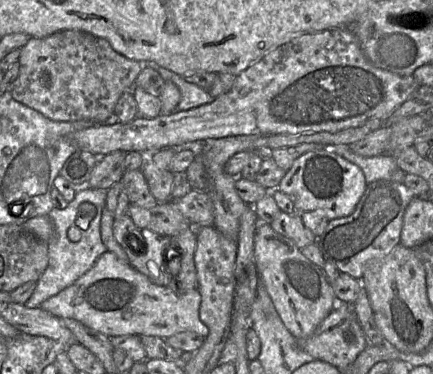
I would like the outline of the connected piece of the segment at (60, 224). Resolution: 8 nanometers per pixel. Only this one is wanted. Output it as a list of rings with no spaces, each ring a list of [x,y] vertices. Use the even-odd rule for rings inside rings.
[[[88,186],[79,188],[74,199],[64,209],[53,209],[48,213],[54,226],[54,235],[47,242],[48,266],[37,281],[31,297],[24,304],[26,308],[39,308],[49,298],[74,284],[81,276],[87,273],[98,258],[106,252],[101,239],[101,217],[106,208],[107,190],[92,189]],[[77,226],[82,230],[81,239],[72,242],[67,236],[68,229]]]

